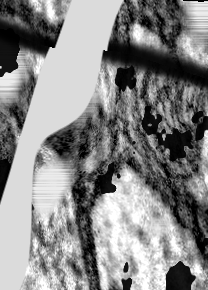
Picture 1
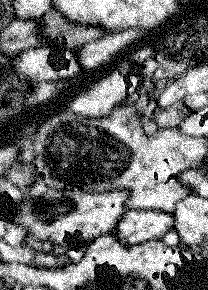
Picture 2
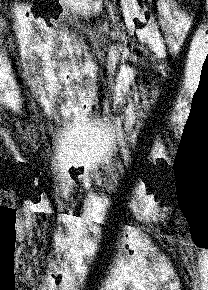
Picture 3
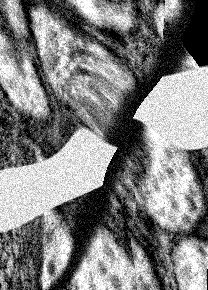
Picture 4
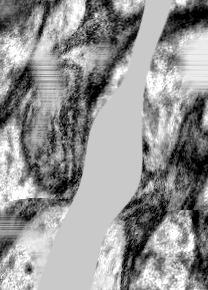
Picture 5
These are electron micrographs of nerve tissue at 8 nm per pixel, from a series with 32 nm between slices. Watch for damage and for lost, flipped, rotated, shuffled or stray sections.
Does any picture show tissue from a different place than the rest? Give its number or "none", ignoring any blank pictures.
2

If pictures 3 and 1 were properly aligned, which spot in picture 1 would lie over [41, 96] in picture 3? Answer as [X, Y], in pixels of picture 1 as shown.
[31, 64]

